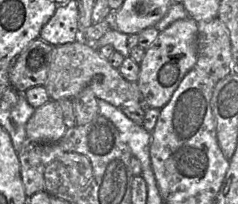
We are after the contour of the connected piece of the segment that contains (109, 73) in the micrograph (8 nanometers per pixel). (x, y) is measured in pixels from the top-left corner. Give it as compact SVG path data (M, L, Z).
M74 41L54 46L44 87L49 98L54 101L72 99L83 89L89 87L97 99L104 100L117 108L127 102L144 104L137 82L126 80L118 69L100 55L99 49L94 46L93 42Z

